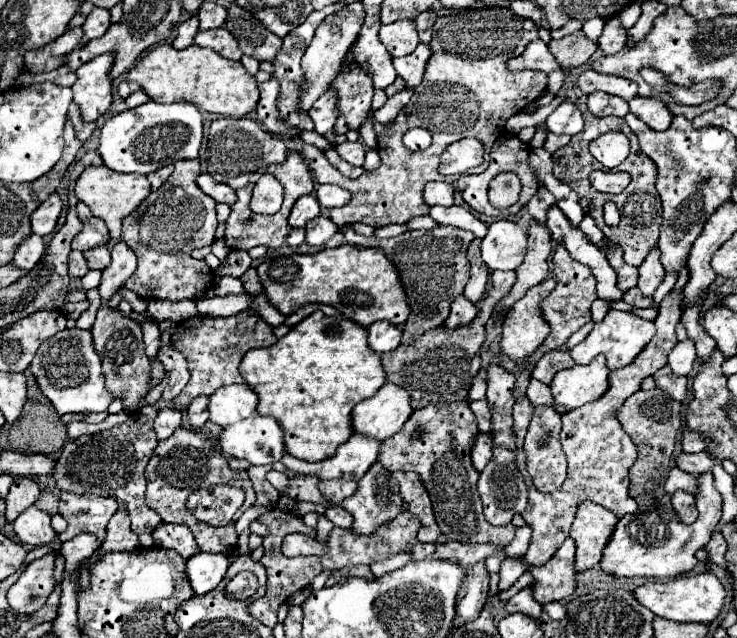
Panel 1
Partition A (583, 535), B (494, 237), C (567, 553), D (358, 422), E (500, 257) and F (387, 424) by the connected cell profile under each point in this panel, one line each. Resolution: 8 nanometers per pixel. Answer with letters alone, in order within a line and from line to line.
A
B E
C
D F

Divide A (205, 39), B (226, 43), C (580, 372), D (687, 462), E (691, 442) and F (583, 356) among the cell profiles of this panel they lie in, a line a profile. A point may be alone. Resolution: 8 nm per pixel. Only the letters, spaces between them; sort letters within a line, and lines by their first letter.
A B
C
D
E
F

